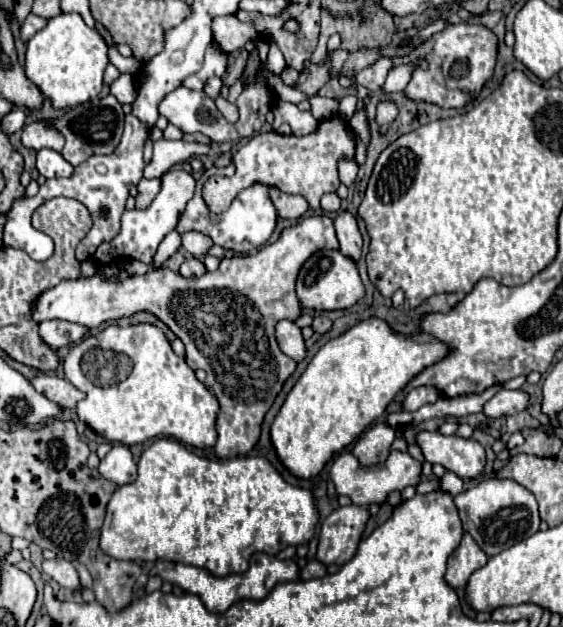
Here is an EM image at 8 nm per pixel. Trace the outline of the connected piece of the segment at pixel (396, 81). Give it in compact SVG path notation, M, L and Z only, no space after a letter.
M416 60L416 62L412 62L412 64L404 64L404 66L392 68L392 70L388 72L388 78L386 78L382 90L388 92L388 94L392 94L392 92L402 92L402 90L406 88L408 80L410 80L412 70L414 70L416 66L426 68L426 60Z

